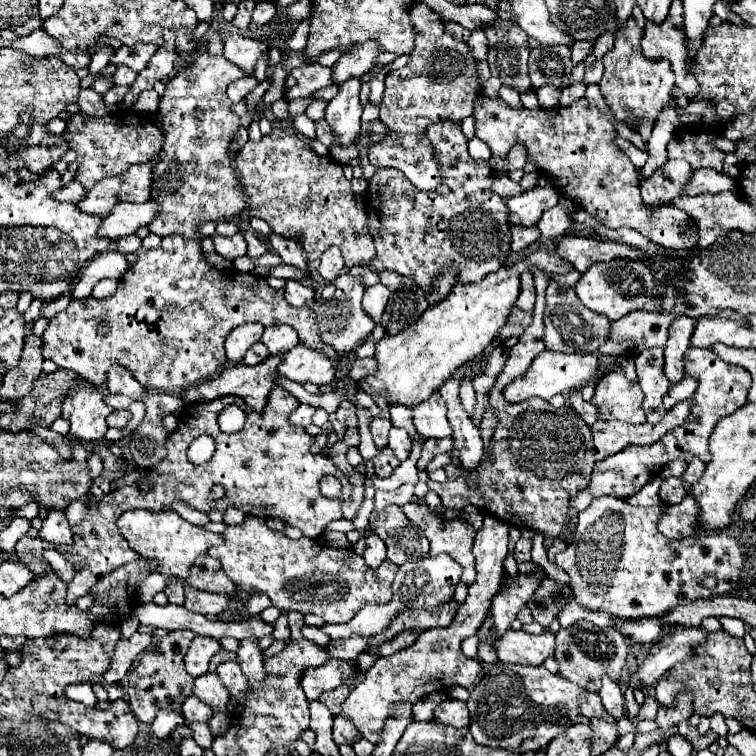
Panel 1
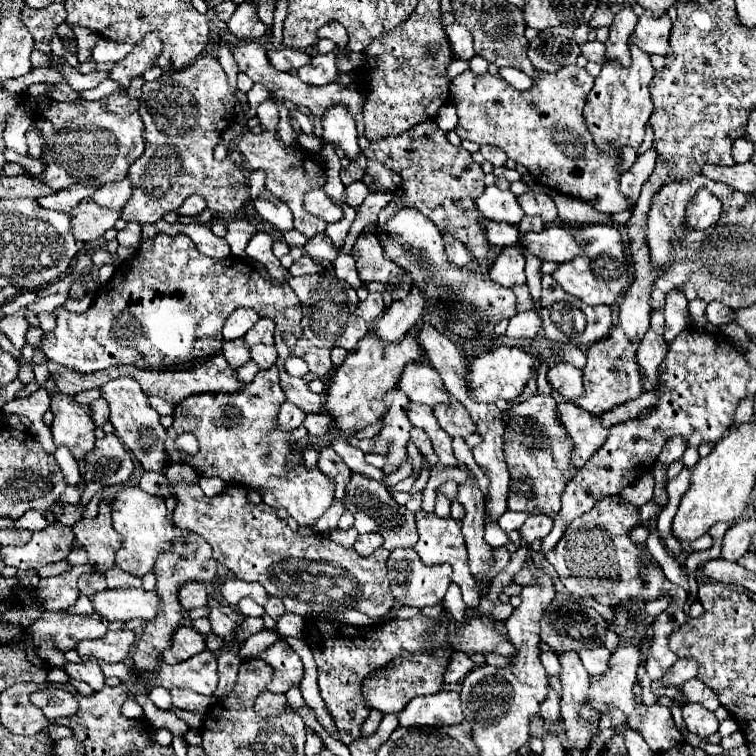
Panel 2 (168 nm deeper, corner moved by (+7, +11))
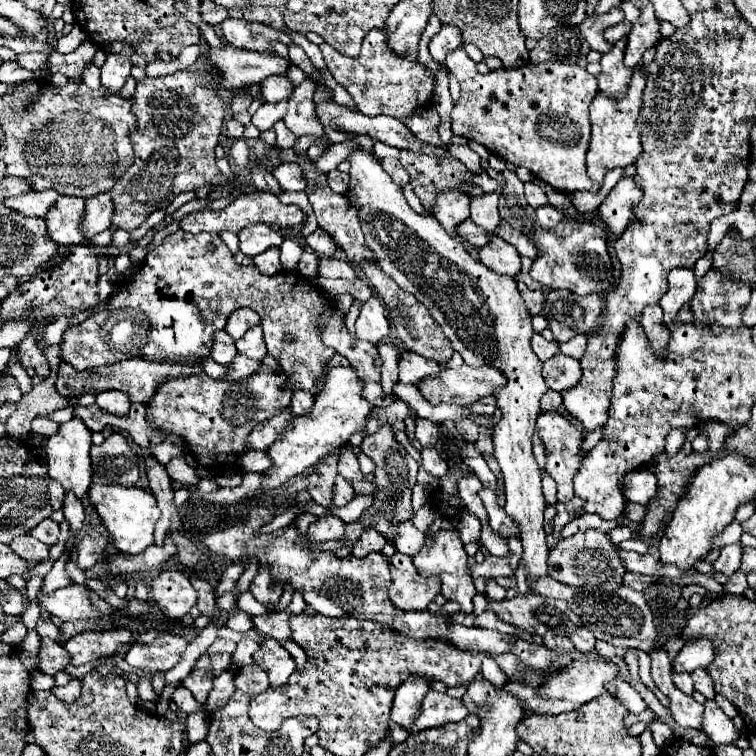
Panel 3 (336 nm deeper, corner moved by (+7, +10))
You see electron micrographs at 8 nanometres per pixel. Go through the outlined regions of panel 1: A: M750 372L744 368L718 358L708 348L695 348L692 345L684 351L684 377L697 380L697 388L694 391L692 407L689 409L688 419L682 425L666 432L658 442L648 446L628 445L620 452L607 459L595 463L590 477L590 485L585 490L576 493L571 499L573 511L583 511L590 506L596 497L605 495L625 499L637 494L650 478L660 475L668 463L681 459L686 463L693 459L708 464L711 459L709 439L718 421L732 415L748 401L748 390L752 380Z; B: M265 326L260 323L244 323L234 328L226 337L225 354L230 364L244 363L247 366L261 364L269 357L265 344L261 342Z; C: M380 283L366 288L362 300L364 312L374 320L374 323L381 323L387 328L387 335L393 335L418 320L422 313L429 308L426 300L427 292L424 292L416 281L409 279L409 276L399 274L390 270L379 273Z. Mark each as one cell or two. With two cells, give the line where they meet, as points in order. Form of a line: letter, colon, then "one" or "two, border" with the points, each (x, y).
A: one
B: two, border (260, 341), (256, 341), (245, 352), (241, 362)
C: two, border (380, 283), (390, 293), (380, 318), (381, 322)

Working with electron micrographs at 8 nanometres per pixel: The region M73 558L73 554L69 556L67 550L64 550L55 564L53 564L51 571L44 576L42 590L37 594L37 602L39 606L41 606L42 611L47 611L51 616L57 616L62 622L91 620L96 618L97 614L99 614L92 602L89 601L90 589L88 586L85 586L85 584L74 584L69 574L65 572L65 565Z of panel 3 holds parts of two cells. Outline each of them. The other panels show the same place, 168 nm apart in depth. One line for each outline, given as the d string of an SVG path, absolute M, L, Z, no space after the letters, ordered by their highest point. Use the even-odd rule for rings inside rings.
M67 550L62 552L61 556L53 564L51 571L44 576L44 582L42 582L42 591L44 593L50 593L73 583L69 574L65 572L65 565L73 558L73 554L71 556L67 554Z
M71 583L50 593L41 590L37 594L37 602L42 611L57 616L62 622L91 620L99 613L89 601L89 592L90 589L85 584Z

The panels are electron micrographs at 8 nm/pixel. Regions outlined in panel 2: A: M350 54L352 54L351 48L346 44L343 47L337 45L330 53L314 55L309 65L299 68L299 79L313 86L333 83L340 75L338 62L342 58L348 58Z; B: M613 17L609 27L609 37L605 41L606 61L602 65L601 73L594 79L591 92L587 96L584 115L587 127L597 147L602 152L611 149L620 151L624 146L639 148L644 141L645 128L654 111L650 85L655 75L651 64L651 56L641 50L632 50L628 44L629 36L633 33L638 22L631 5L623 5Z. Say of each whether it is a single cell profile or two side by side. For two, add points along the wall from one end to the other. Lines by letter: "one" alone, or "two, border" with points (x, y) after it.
A: one
B: two, border (632, 50), (629, 53), (631, 60), (629, 65), (620, 64), (616, 60), (606, 60)

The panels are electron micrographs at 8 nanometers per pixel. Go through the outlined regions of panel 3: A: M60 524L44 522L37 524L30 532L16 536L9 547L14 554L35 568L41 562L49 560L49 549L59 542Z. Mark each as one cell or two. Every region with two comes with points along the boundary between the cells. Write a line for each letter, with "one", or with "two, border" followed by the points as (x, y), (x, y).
A: two, border (29, 532), (39, 540), (49, 547)

